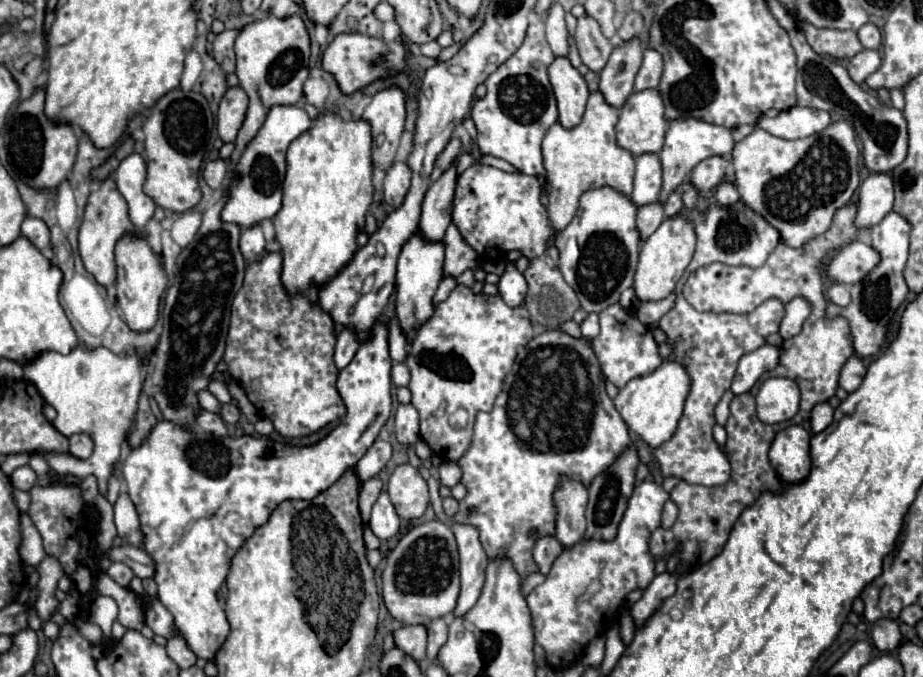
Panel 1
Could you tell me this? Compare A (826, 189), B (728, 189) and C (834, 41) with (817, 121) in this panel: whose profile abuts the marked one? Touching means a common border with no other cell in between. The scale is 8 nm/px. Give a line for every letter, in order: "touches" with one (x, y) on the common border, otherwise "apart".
A: touches (789, 139)
B: apart
C: apart

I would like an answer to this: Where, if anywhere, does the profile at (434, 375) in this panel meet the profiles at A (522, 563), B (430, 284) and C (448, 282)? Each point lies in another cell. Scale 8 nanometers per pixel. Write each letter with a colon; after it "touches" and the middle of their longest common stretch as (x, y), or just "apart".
A: touches (497, 394)
B: touches (424, 323)
C: touches (446, 297)

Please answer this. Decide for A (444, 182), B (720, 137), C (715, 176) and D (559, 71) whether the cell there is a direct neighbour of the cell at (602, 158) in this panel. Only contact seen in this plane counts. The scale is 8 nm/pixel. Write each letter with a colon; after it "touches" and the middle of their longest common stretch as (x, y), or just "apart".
A: apart
B: apart
C: apart
D: touches (581, 116)

